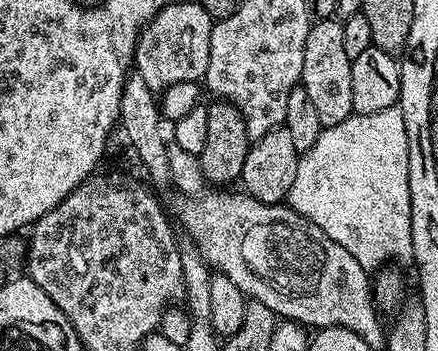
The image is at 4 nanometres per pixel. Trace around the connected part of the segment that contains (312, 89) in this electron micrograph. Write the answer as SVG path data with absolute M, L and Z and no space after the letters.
M337 19L314 20L309 27L307 47L303 47L303 75L300 88L307 91L323 127L343 123L343 119L354 114L351 103L352 66L352 60L343 47L342 22Z

